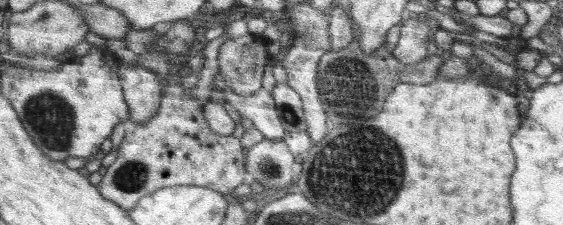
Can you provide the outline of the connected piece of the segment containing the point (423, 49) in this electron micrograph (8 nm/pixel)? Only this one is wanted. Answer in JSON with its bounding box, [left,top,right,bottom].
[392,16,429,63]

